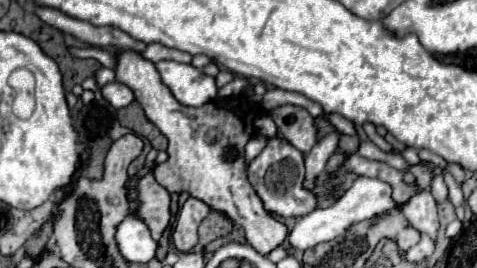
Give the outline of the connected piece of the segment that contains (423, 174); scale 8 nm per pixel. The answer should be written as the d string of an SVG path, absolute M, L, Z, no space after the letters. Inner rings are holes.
M410 167L410 171L416 175L416 179L418 179L418 187L422 187L422 189L428 189L428 187L430 187L430 179L432 179L432 175L430 175L428 169L424 169L424 167Z

